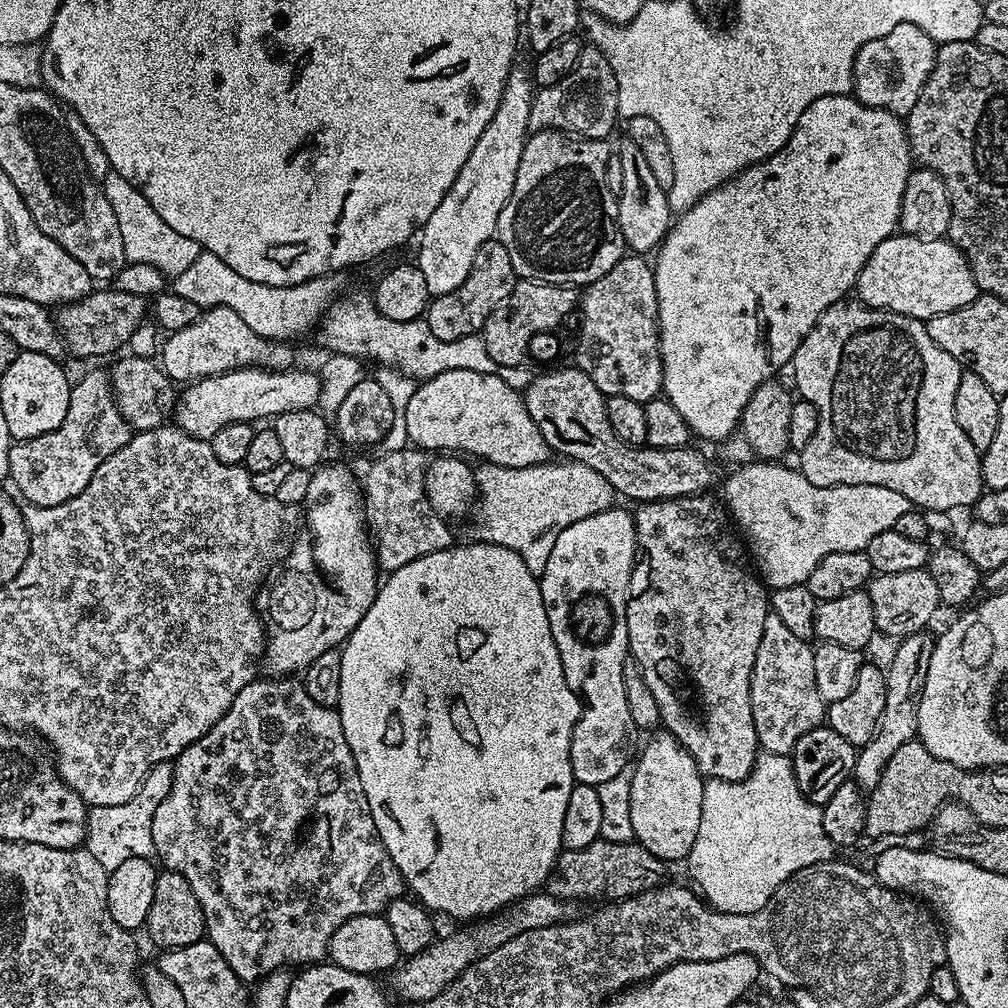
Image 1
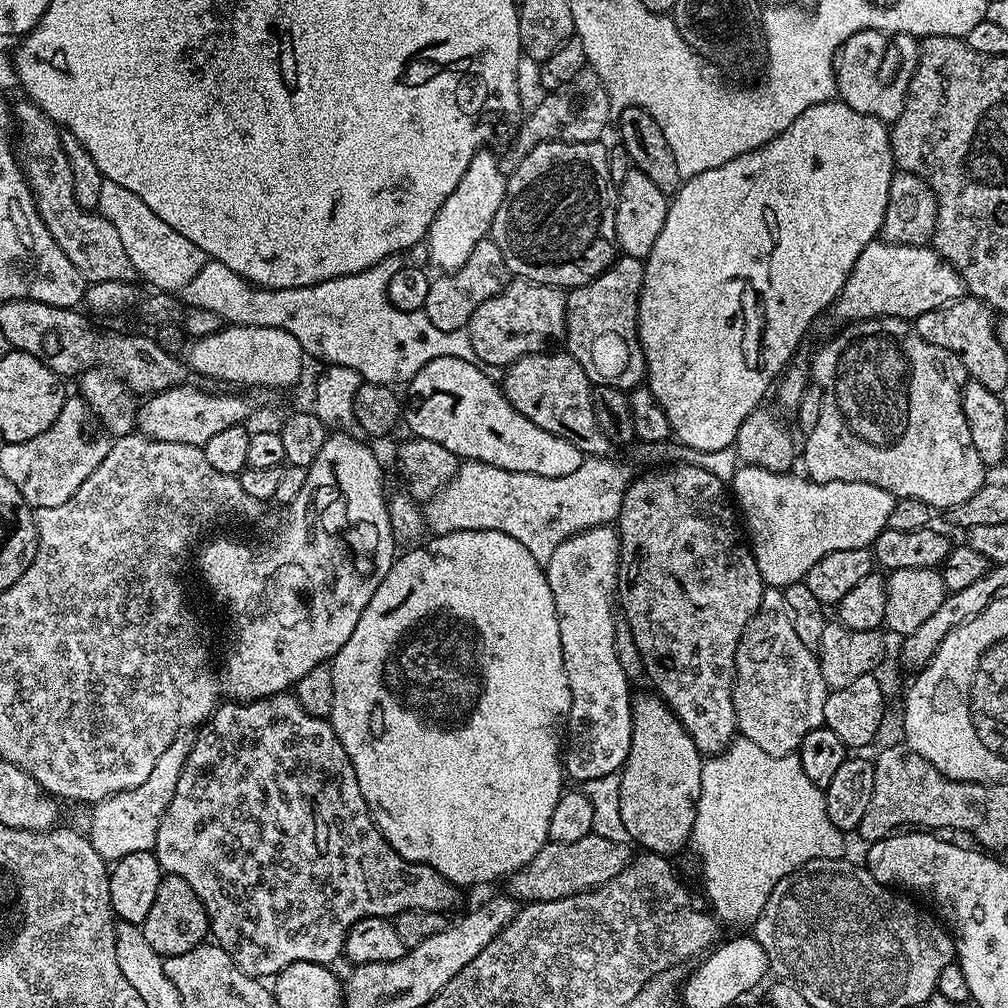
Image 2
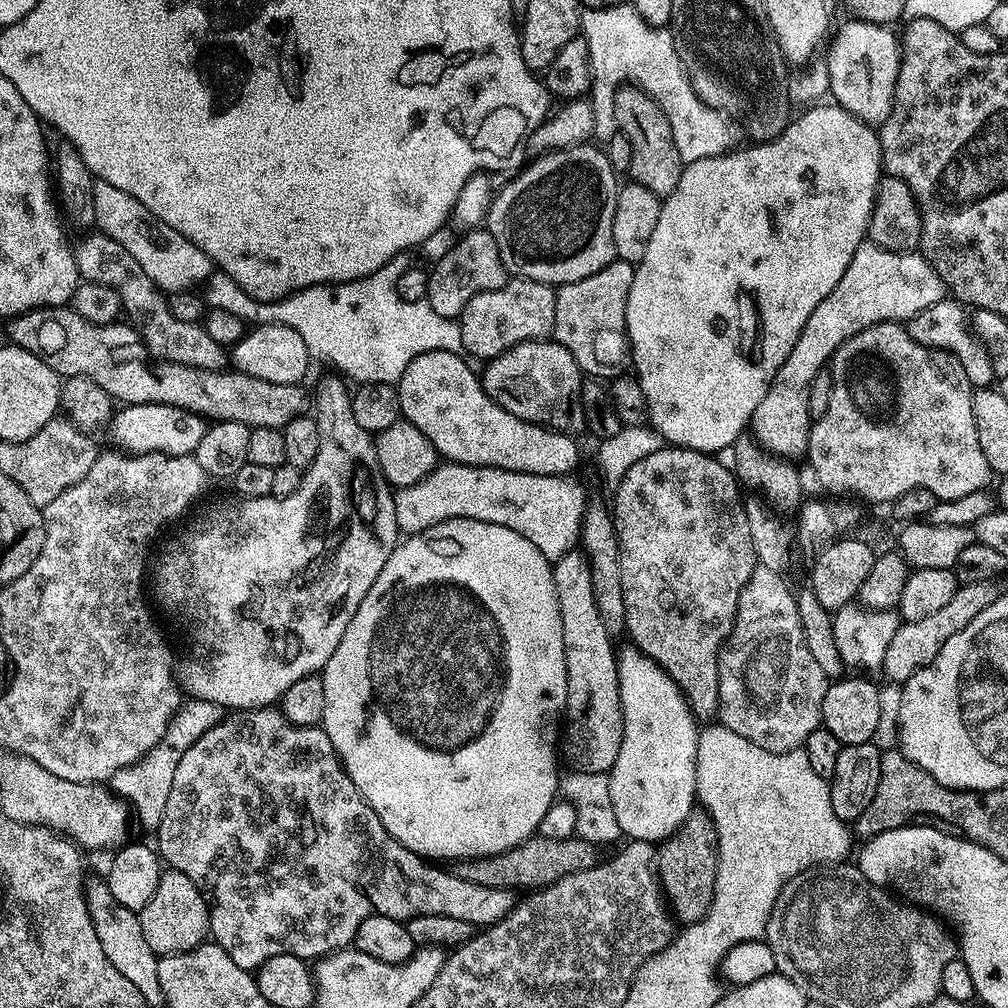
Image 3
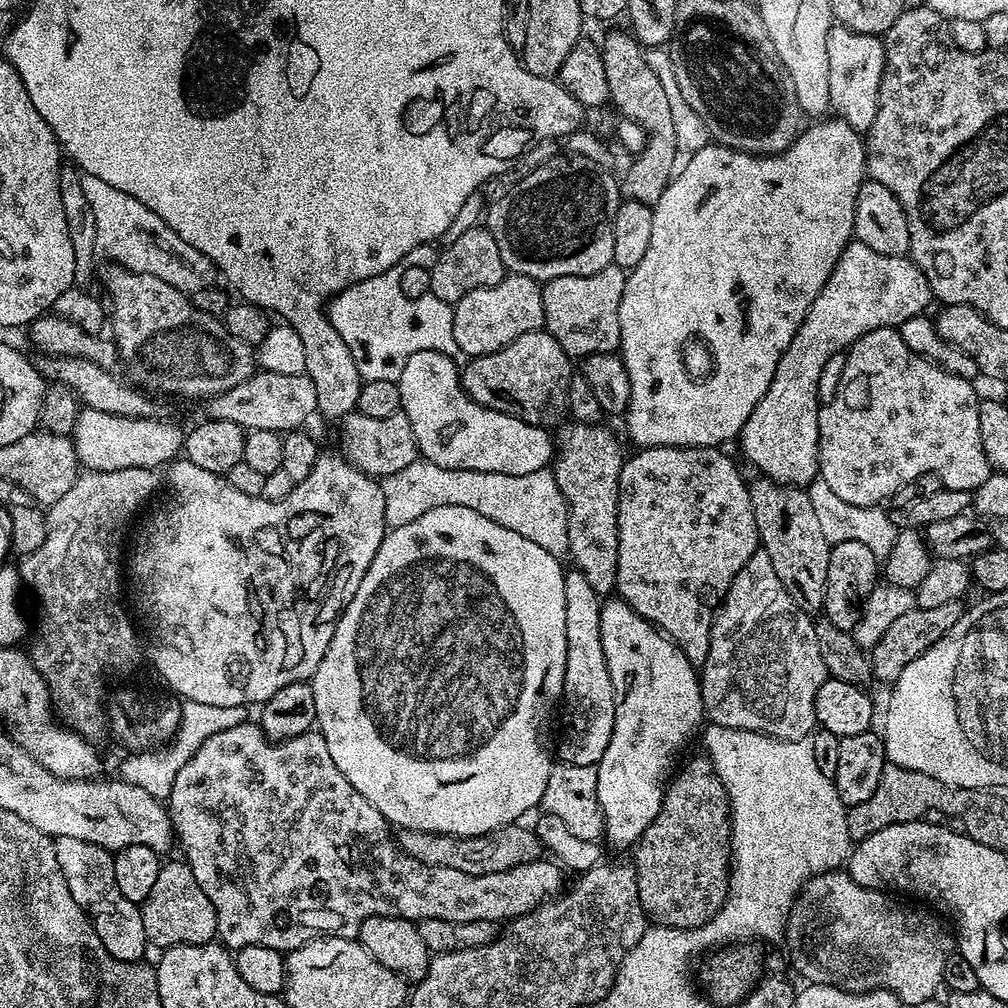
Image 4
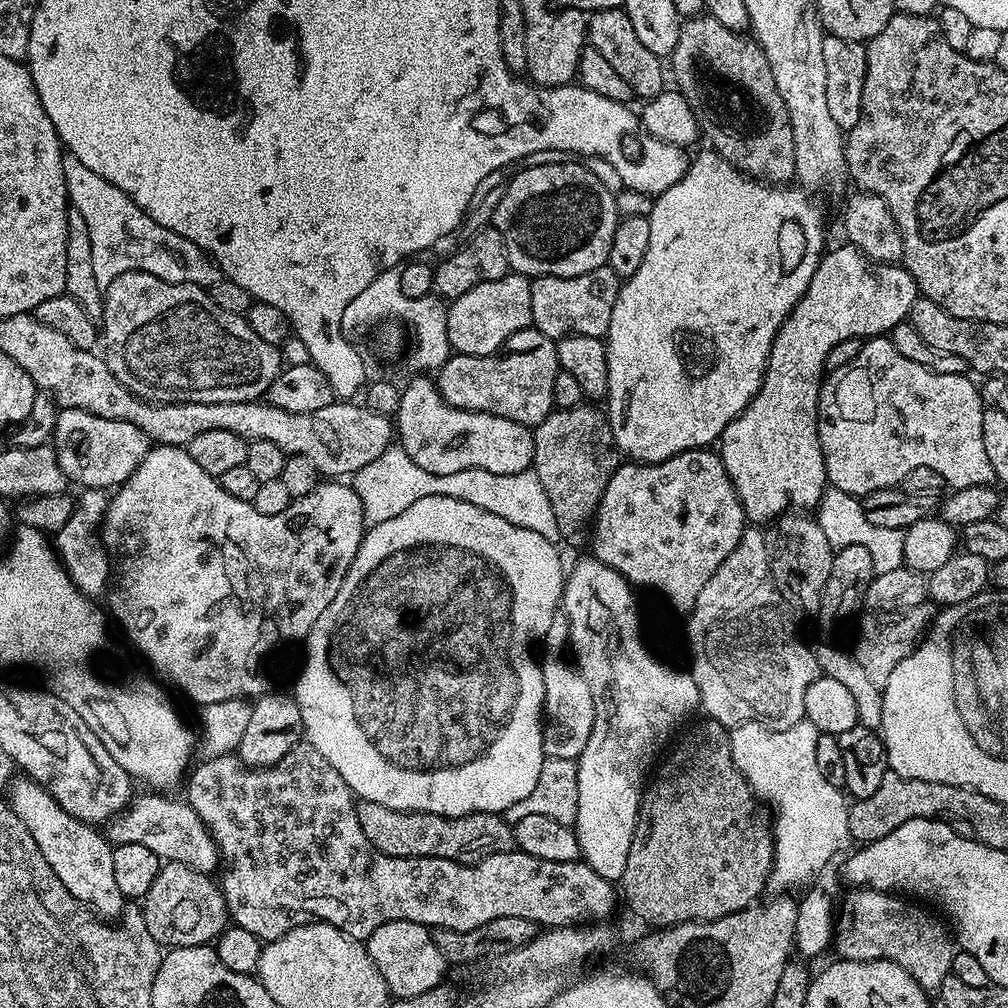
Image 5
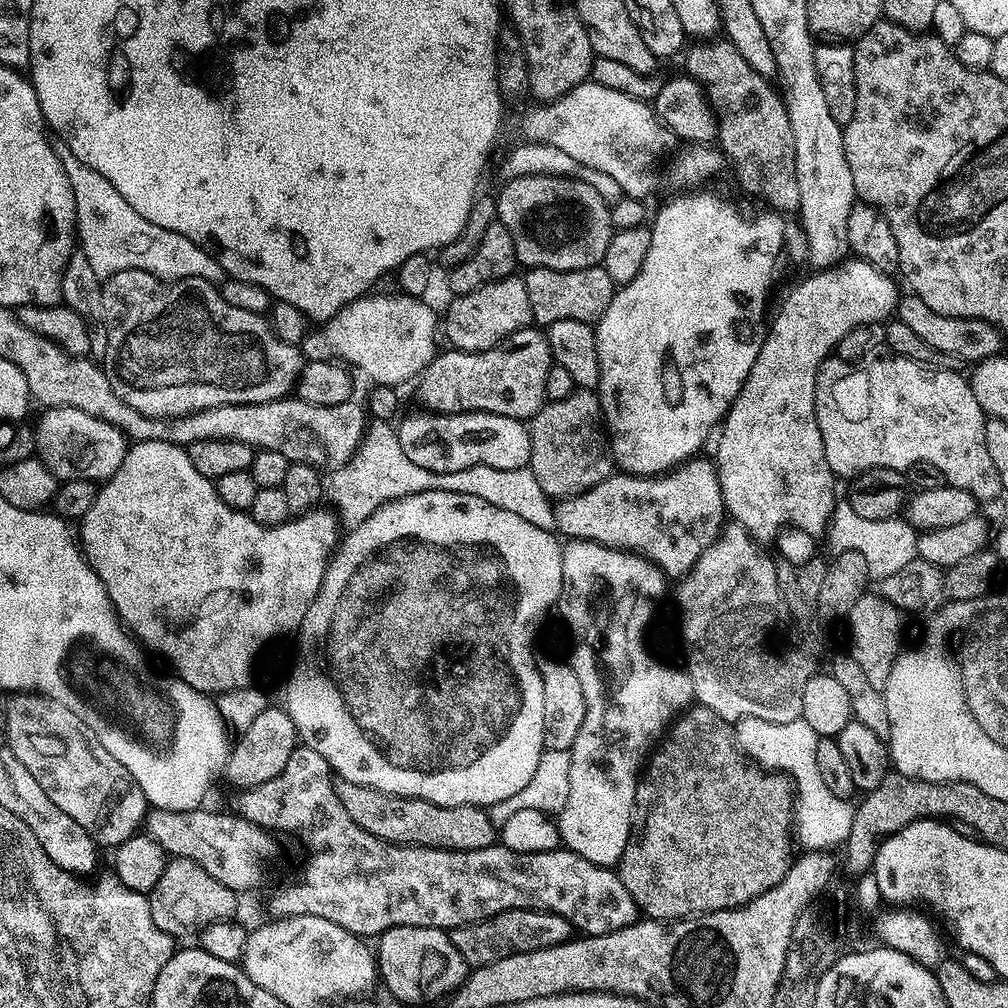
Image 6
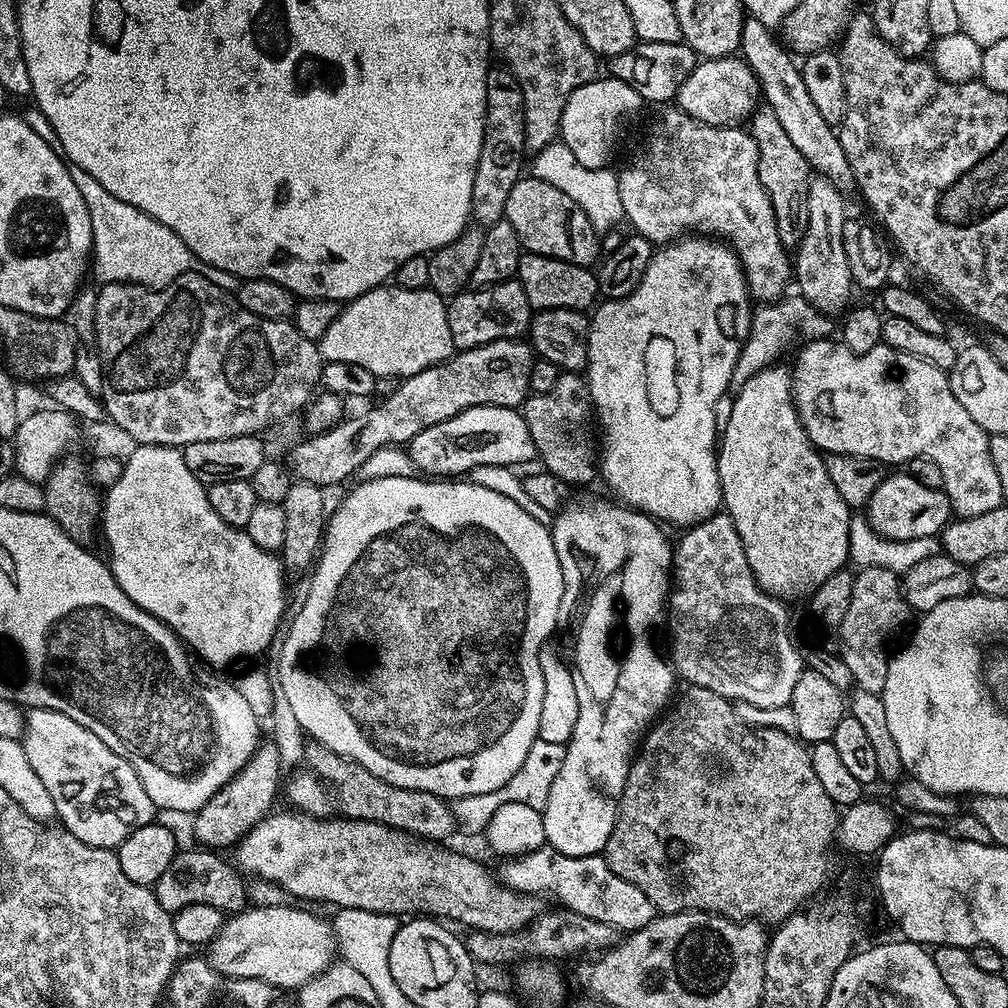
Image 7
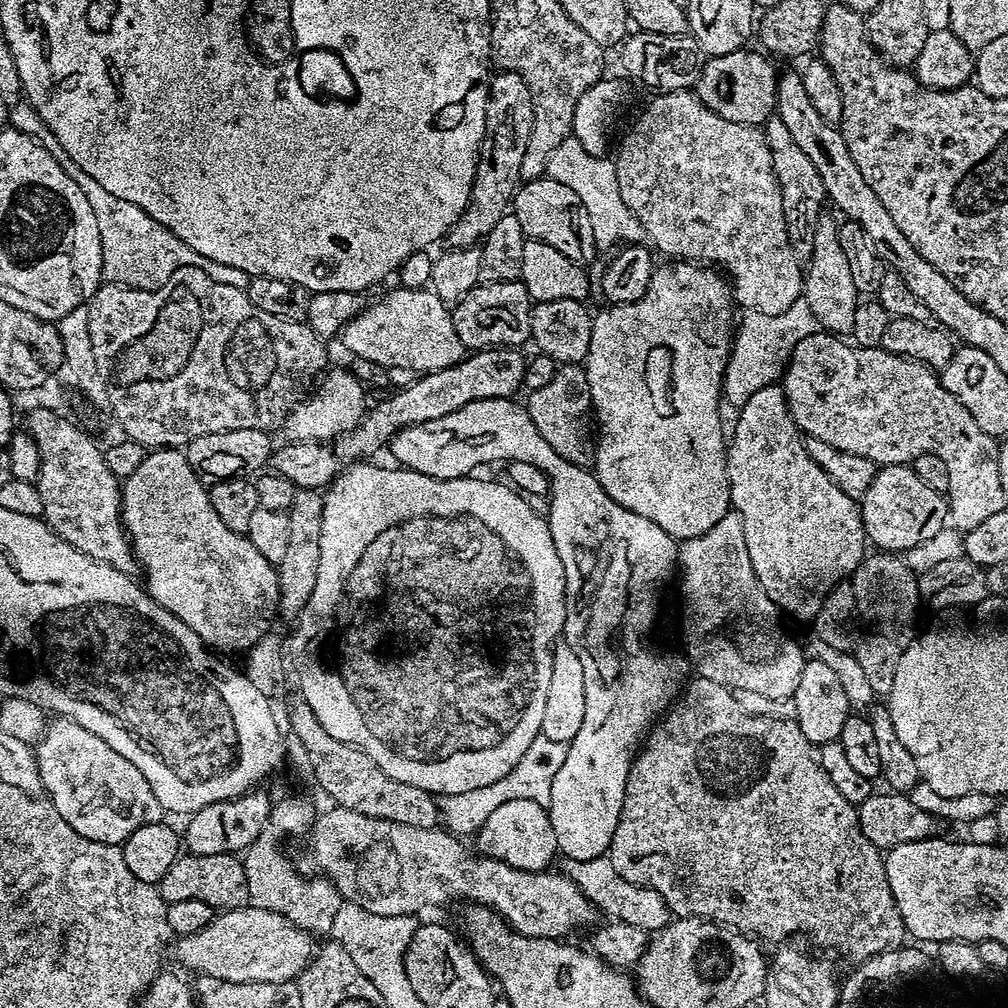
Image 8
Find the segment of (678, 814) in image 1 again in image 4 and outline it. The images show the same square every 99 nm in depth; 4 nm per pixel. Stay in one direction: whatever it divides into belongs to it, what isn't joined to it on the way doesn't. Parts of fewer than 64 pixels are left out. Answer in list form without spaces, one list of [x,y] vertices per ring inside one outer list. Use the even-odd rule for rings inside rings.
[[[608,598],[601,603],[600,628],[606,628],[600,633],[610,682],[624,688],[624,700],[622,706],[614,708],[610,746],[596,765],[598,802],[604,814],[606,840],[624,848],[635,845],[646,826],[654,822],[664,801],[672,763],[692,731],[701,727],[700,719],[703,721],[706,713],[697,669],[625,600]]]

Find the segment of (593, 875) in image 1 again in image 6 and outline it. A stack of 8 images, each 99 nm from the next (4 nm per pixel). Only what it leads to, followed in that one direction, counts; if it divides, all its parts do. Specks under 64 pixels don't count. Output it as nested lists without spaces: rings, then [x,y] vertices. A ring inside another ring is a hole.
[[[335,781],[338,802],[362,830],[374,834],[389,844],[406,844],[418,848],[441,848],[451,852],[469,852],[491,848],[497,843],[498,829],[492,825],[487,811],[478,804],[438,806],[413,796],[395,796],[358,782]]]

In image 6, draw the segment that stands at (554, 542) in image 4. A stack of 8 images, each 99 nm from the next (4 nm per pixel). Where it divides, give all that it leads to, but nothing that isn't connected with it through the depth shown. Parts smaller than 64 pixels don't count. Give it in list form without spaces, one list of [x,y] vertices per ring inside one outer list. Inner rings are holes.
[[[373,419],[367,425],[356,453],[329,476],[332,477],[326,480],[326,496],[332,499],[335,519],[344,530],[351,530],[366,522],[374,510],[391,500],[419,492],[457,492],[474,494],[474,498],[482,498],[482,502],[490,502],[490,506],[498,506],[498,510],[510,510],[510,514],[526,518],[526,522],[538,526],[538,530],[556,532],[553,501],[542,490],[542,486],[538,486],[538,478],[534,478],[531,467],[495,468],[479,464],[453,472],[426,470],[407,456],[406,450],[402,450],[399,431],[383,420]]]

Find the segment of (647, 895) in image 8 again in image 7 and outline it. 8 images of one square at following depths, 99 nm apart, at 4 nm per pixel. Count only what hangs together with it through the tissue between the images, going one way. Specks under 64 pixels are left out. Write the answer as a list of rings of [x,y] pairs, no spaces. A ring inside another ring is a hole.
[[[545,846],[525,856],[505,859],[501,864],[504,865],[498,871],[498,879],[506,887],[531,896],[553,896],[561,909],[594,918],[594,922],[606,922],[606,926],[614,926],[622,934],[637,932],[658,915],[650,898],[626,878],[618,878],[600,854],[571,856]]]

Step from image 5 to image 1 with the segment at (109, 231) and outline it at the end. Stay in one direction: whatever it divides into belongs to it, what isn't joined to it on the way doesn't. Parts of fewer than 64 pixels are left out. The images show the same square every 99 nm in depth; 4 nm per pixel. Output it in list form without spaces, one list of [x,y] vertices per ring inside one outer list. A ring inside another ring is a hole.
[[[109,172],[102,181],[102,187],[106,194],[106,202],[114,206],[114,218],[118,218],[118,231],[122,233],[122,250],[128,264],[145,264],[154,266],[154,270],[161,272],[165,278],[171,278],[182,274],[191,264],[200,257],[201,249],[194,238],[185,238],[166,226],[162,218],[158,218],[158,210],[146,202],[146,198],[126,178],[122,178],[117,172]]]

